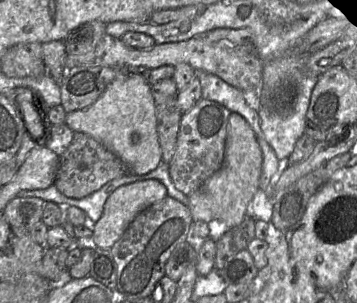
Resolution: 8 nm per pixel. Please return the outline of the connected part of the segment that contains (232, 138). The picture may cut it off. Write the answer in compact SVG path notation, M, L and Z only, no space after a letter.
M230 113L225 140L224 159L220 169L203 185L187 196L193 221L223 221L229 228L242 222L246 209L254 194L259 190L262 170L262 152L256 136L248 122L238 113Z

